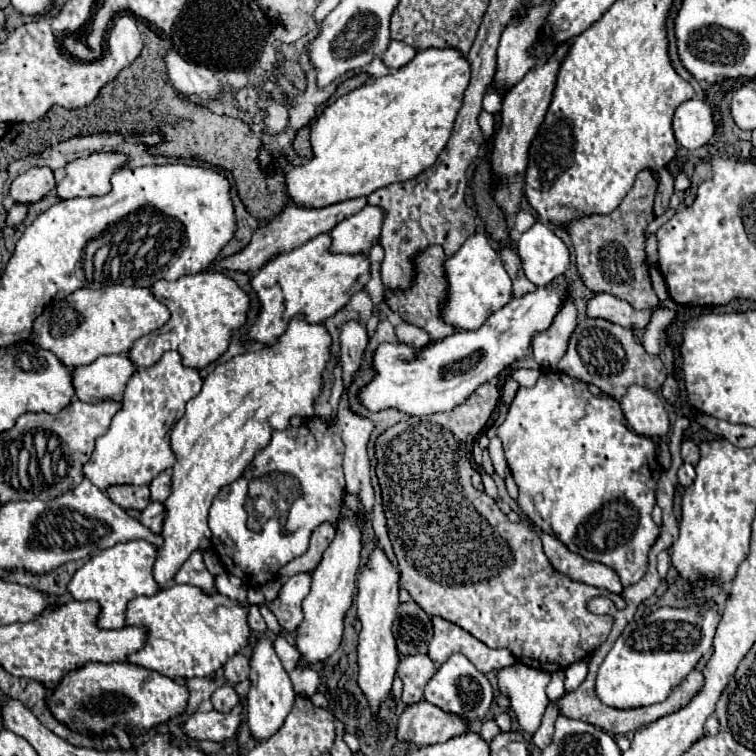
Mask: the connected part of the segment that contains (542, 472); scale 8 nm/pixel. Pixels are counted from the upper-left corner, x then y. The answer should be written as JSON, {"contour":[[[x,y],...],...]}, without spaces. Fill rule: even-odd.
{"contour":[[[543,372],[537,380],[535,386],[531,388],[525,388],[521,386],[509,406],[509,412],[507,412],[507,418],[505,422],[499,426],[497,430],[497,436],[501,438],[503,442],[503,450],[505,450],[505,458],[507,458],[507,464],[511,468],[511,474],[519,486],[519,506],[521,510],[531,518],[531,520],[545,520],[549,524],[549,528],[553,530],[553,534],[575,554],[581,554],[583,558],[587,560],[593,560],[593,562],[601,562],[605,566],[611,566],[613,570],[617,570],[623,586],[631,586],[635,582],[639,582],[643,578],[643,574],[647,572],[647,554],[649,554],[649,548],[655,544],[657,536],[659,536],[659,526],[653,522],[651,518],[651,510],[655,506],[655,488],[657,488],[657,460],[655,460],[655,444],[651,438],[647,436],[641,436],[641,434],[635,434],[633,430],[629,430],[629,426],[625,424],[623,420],[623,412],[619,408],[619,402],[609,396],[609,394],[601,394],[601,396],[595,396],[591,394],[591,390],[587,388],[587,382],[583,380],[577,380],[577,378],[571,378],[567,374],[559,374],[559,372]],[[627,550],[633,550],[635,554],[635,560],[629,562],[627,560]]]}

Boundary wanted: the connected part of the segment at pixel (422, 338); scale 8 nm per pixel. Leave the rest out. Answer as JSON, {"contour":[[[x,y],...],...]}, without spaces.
{"contour":[[[401,322],[395,326],[395,334],[399,338],[399,342],[403,344],[409,344],[409,346],[415,346],[415,348],[423,348],[425,344],[429,344],[429,334],[413,324],[407,324],[407,322]]]}

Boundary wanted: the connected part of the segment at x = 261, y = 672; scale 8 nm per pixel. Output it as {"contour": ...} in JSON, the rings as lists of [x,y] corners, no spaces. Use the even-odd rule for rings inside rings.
{"contour":[[[265,634],[259,636],[255,646],[253,646],[249,682],[251,682],[251,688],[249,688],[249,694],[247,694],[247,724],[249,724],[251,734],[257,740],[267,740],[269,736],[273,736],[273,732],[277,732],[281,728],[287,714],[291,712],[295,692],[293,692],[291,678],[285,672],[281,660],[279,660],[279,656],[273,648],[273,642]]]}

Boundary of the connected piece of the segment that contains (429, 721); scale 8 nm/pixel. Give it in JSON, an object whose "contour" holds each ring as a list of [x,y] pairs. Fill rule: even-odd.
{"contour":[[[421,700],[403,710],[395,734],[401,742],[429,746],[459,736],[465,730],[467,728],[465,724],[461,724],[461,720],[453,720],[453,716],[441,712],[441,708],[429,704],[427,700]]]}

